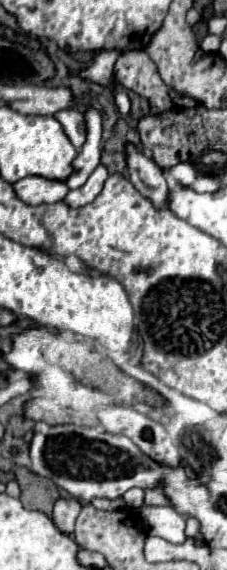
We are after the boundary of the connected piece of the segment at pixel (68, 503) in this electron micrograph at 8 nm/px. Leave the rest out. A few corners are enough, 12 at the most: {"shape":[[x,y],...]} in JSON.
{"shape":[[60,498],[54,504],[52,520],[64,534],[74,532],[82,502]]}

